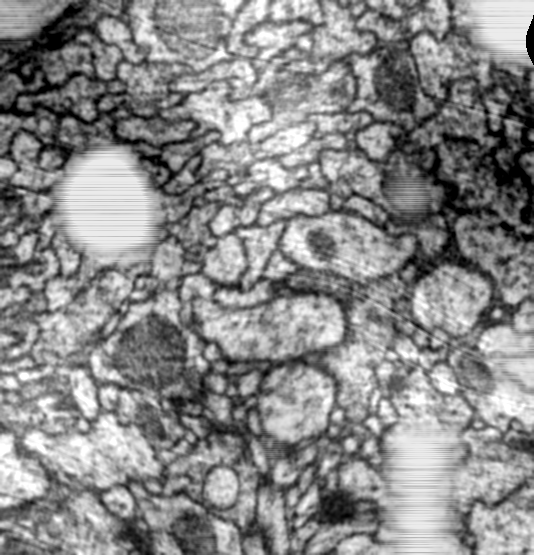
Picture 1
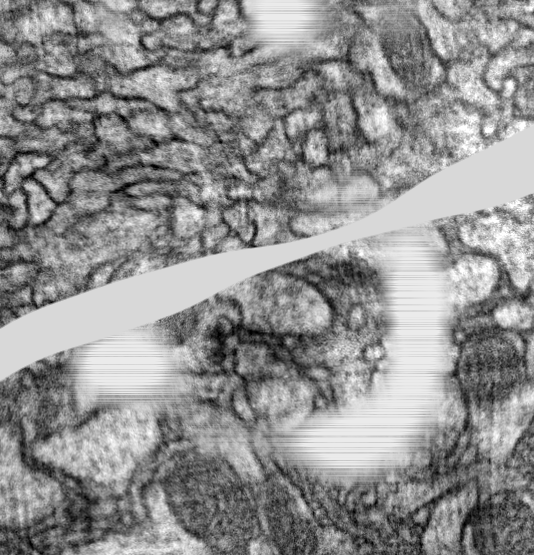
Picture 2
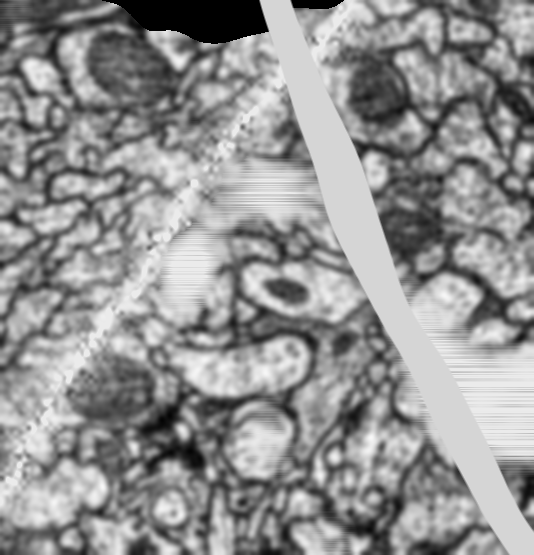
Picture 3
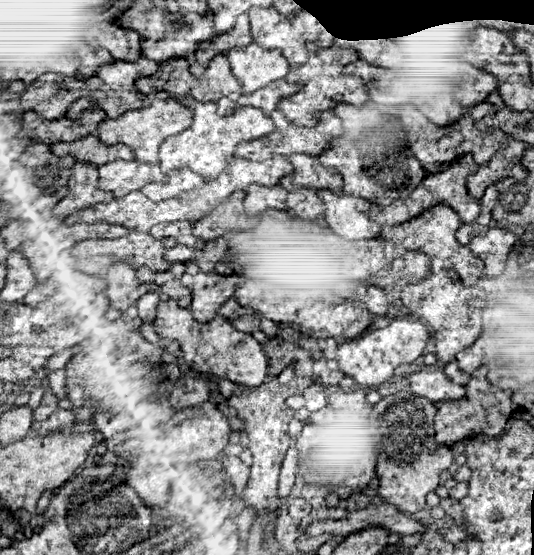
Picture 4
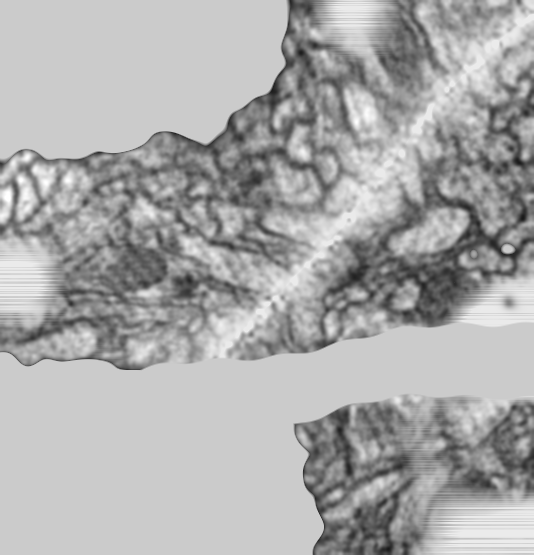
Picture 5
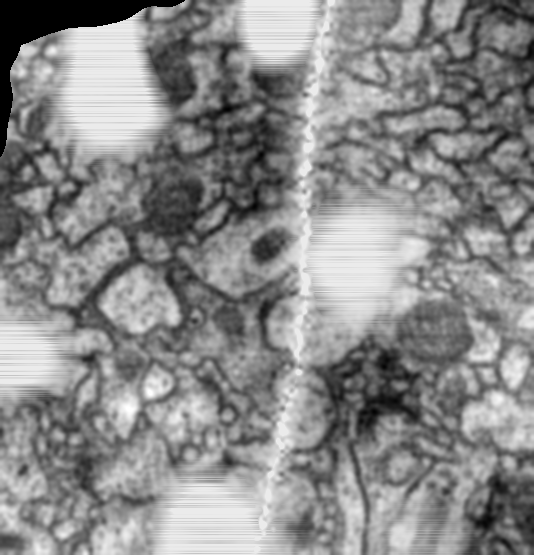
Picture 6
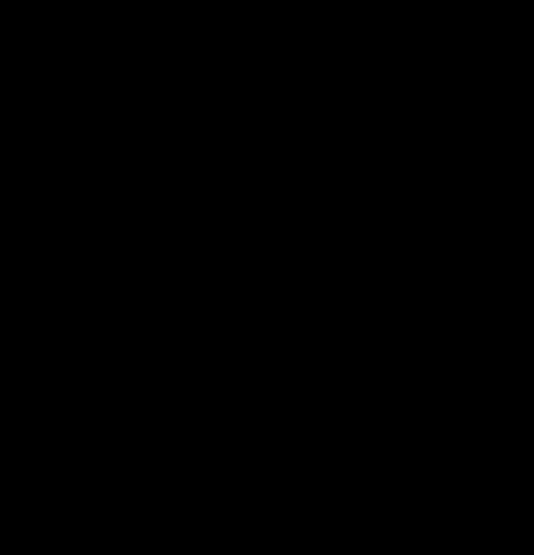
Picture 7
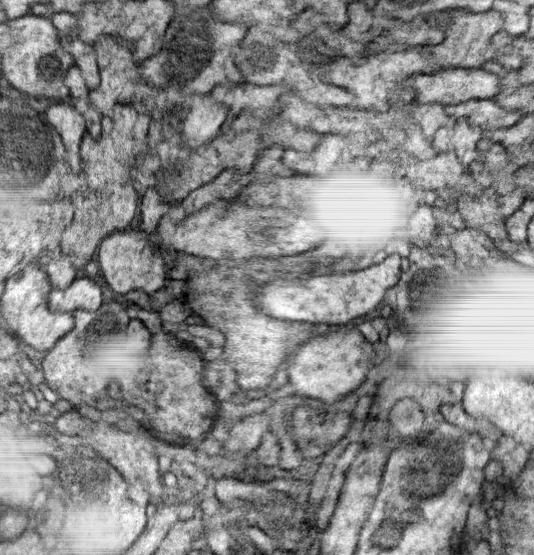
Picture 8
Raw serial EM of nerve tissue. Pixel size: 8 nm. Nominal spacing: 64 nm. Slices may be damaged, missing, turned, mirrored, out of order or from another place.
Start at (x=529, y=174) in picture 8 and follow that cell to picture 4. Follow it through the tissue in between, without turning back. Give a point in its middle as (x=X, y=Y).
(x=13, y=234)

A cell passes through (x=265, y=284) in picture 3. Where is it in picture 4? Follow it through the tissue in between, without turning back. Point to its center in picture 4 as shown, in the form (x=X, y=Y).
(x=315, y=309)

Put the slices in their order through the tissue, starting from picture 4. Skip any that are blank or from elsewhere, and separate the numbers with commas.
4, 2, 5, 8, 1, 3, 6

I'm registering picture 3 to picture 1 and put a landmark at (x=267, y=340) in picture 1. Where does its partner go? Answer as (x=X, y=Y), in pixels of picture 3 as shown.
(x=241, y=381)

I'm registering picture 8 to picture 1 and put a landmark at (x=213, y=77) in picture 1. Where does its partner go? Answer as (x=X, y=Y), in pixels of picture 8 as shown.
(x=393, y=28)

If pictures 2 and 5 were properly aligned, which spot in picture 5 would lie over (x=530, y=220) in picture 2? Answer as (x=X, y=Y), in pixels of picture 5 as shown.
(x=512, y=172)

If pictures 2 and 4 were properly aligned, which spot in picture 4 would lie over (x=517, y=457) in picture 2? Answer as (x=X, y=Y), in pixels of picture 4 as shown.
(x=429, y=504)

